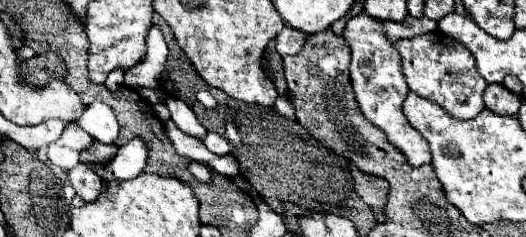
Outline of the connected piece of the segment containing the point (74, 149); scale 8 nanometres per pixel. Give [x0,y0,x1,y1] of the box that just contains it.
[47,123,93,171]

